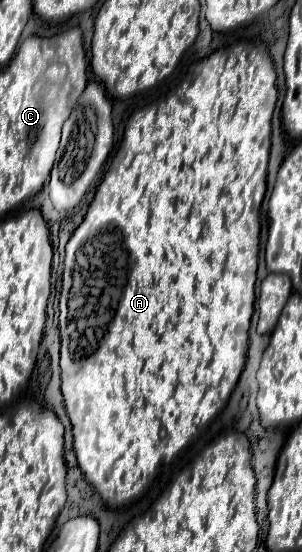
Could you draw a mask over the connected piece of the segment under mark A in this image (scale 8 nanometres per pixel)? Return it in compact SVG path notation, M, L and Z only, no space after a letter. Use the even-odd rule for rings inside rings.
M251 46L251 50L239 50L239 48L221 48L221 50L215 50L211 56L207 56L195 64L193 64L187 72L185 78L181 84L173 90L173 93L169 93L165 100L157 102L156 114L153 114L153 104L140 108L133 113L131 118L127 120L127 126L125 126L125 134L123 134L123 140L121 140L121 146L117 150L117 154L113 156L111 160L111 166L105 174L105 178L101 180L97 192L95 192L95 198L81 222L81 226L73 232L71 240L67 242L67 248L65 248L65 270L63 270L63 288L61 288L61 302L59 302L59 330L61 330L61 392L63 392L63 398L65 398L65 408L67 408L67 414L69 414L69 420L71 420L71 426L73 426L73 448L75 448L75 454L77 454L77 464L81 468L81 472L85 474L87 482L95 488L95 492L109 504L109 506L123 506L127 504L133 496L137 496L139 492L147 490L147 486L151 484L153 476L156 475L157 471L157 452L155 452L155 444L159 442L159 428L162 426L167 431L167 434L171 435L173 432L177 434L183 434L183 420L193 422L193 434L194 430L197 429L198 424L207 424L214 419L221 408L225 406L225 402L229 400L231 396L231 390L235 388L237 380L239 380L239 374L245 366L245 358L247 358L247 332L249 332L249 322L251 322L251 314L253 314L253 302L255 302L255 274L257 274L257 254L259 254L259 206L261 206L261 200L263 200L263 194L265 194L265 176L267 176L267 167L269 161L269 146L271 146L271 114L273 114L273 108L275 108L275 102L277 102L277 86L275 86L275 68L273 68L273 60L269 56L269 50L265 46Z

